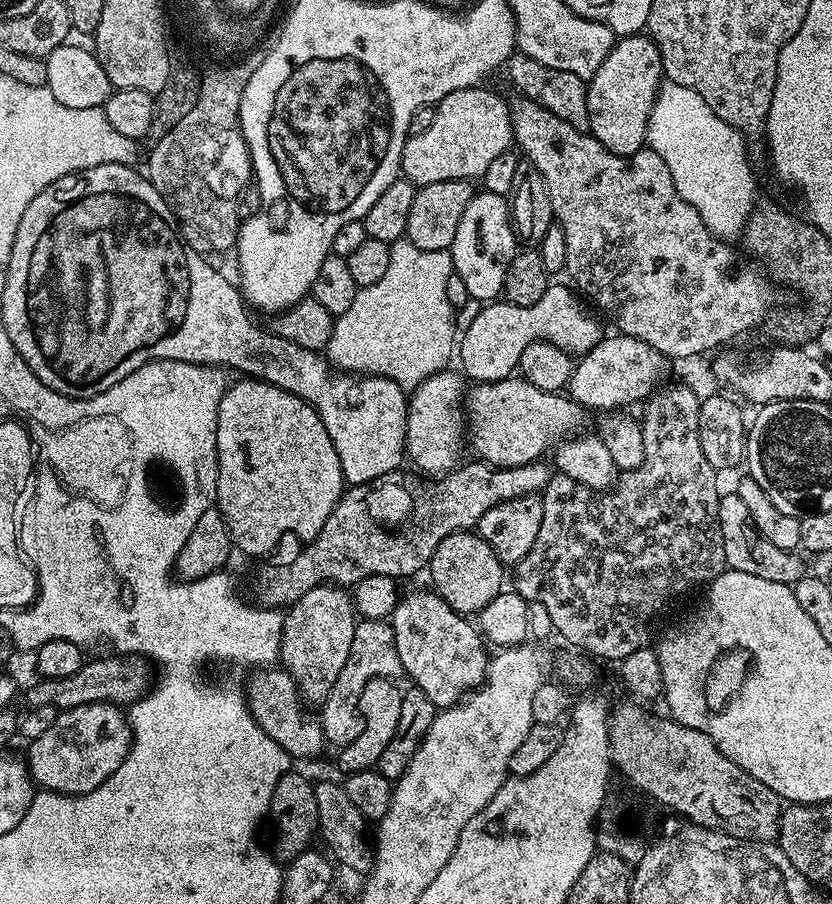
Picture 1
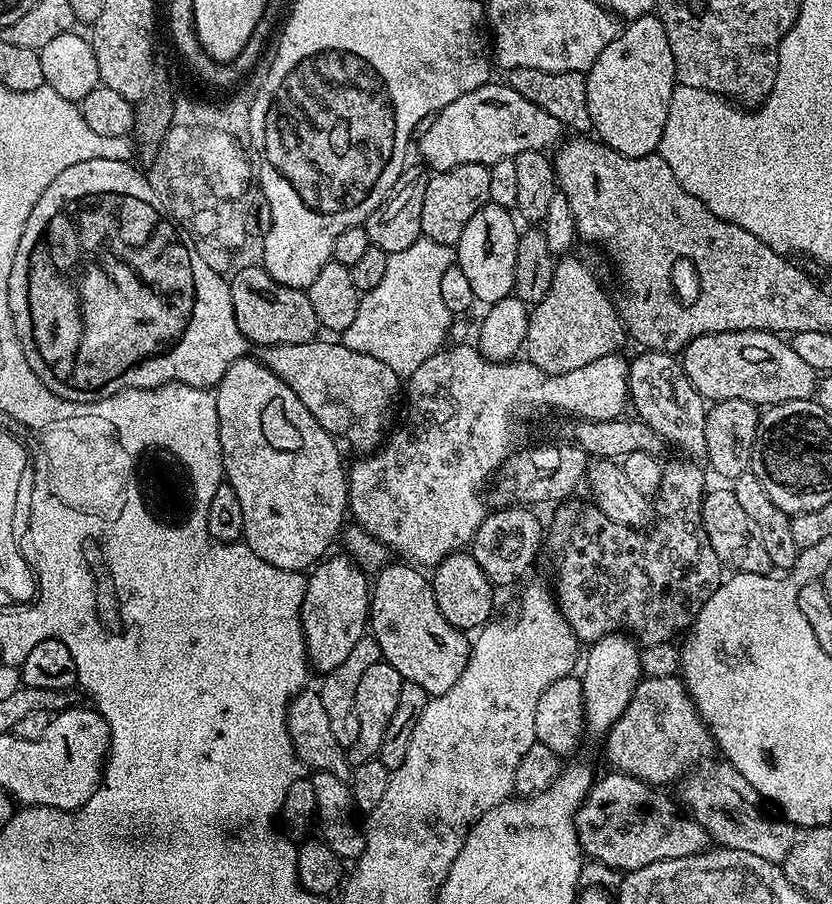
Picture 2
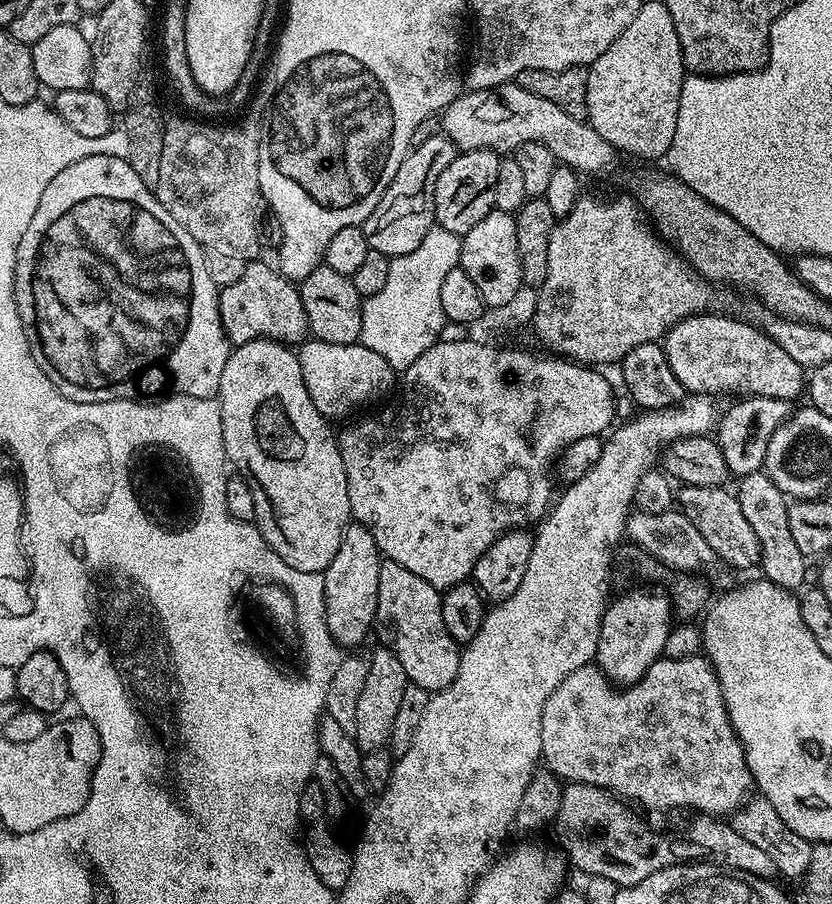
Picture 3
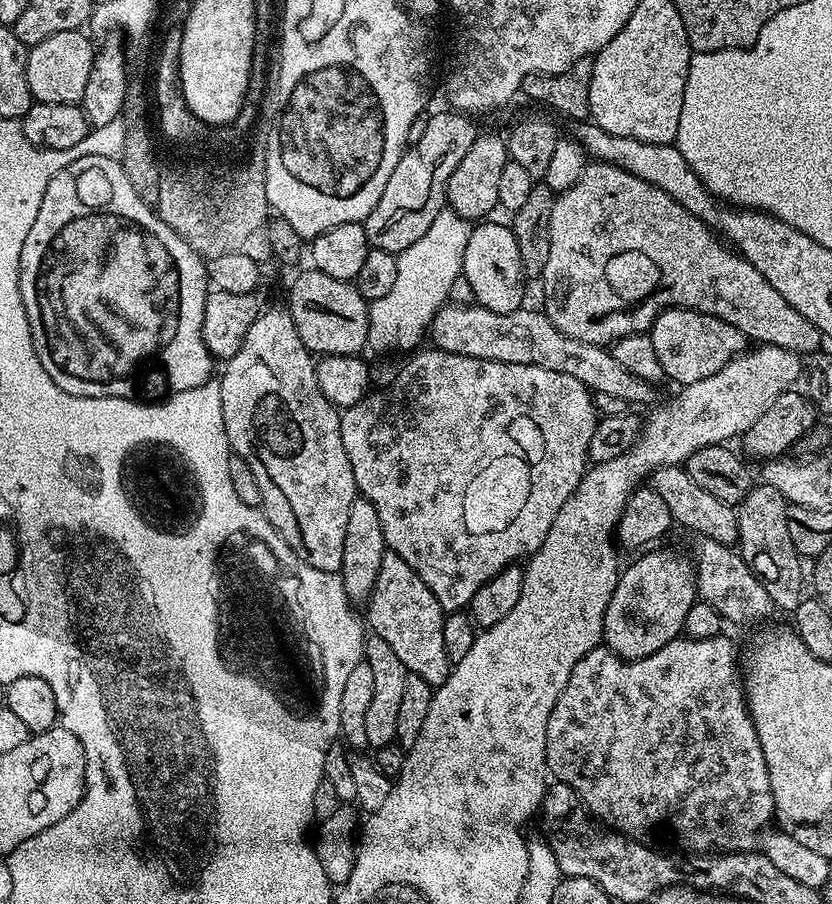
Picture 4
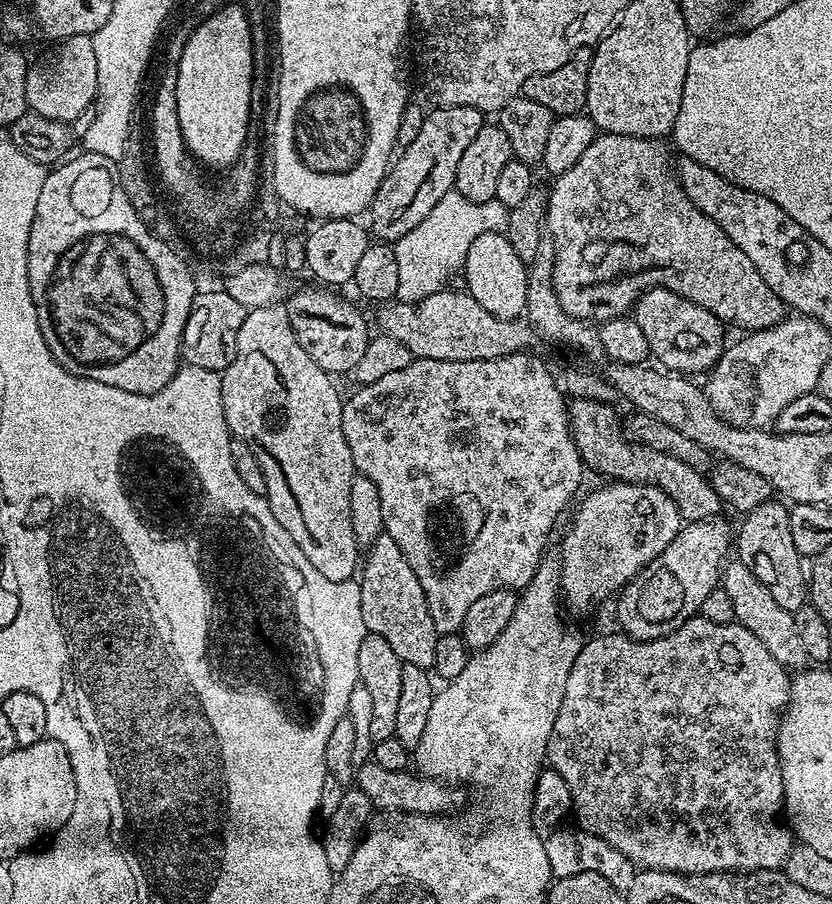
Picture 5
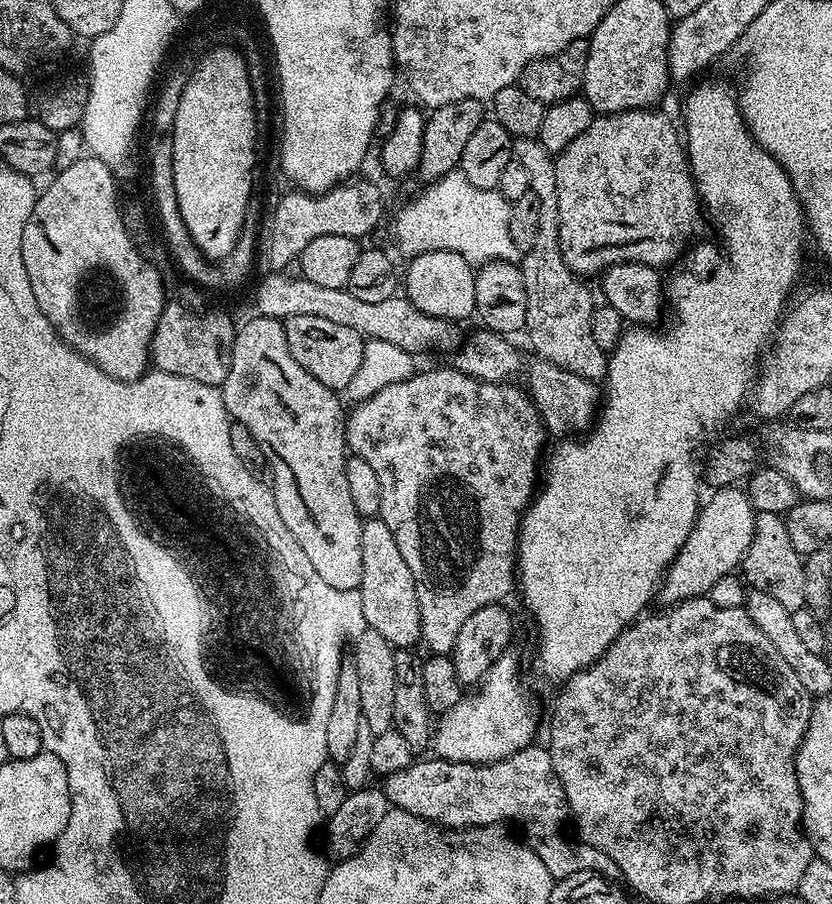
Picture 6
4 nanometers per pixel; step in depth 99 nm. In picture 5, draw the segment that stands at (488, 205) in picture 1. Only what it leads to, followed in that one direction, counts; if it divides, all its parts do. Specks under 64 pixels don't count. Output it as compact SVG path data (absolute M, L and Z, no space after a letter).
M487 232L474 238L470 250L464 259L462 277L466 283L466 291L494 318L499 320L519 320L527 310L527 278L528 269L514 254L514 246L510 246L504 232Z

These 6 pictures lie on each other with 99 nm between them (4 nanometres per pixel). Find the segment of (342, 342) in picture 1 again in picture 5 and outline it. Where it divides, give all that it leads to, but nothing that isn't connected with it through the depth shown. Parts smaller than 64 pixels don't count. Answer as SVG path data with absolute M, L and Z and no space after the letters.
M455 190L448 192L438 201L438 206L426 214L410 234L394 242L398 258L398 294L400 302L424 300L430 294L441 291L452 275L464 267L464 259L478 234L504 232L508 226L508 209L496 199L486 202L470 202Z

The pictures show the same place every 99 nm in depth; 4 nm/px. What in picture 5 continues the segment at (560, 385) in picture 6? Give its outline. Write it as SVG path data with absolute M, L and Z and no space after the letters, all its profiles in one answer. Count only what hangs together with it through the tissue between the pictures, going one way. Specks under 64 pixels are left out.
M573 399L568 404L568 425L572 427L572 440L576 443L576 449L580 457L584 459L585 469L601 472L616 482L625 484L654 484L663 489L665 494L678 506L681 521L689 520L710 520L721 515L722 501L718 493L714 490L711 479L705 473L694 470L694 466L686 466L686 462L678 462L665 452L649 452L647 448L640 444L634 444L621 431L622 424L616 420L615 407L612 404L603 404L600 401L588 401Z

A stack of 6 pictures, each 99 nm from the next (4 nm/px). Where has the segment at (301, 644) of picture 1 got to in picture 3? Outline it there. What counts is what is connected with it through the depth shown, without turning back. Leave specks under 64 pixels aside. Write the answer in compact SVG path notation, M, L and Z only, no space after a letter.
M350 522L344 527L342 542L338 542L338 554L324 573L324 605L326 626L341 649L352 650L373 631L378 610L378 574L382 557L376 539L366 526Z

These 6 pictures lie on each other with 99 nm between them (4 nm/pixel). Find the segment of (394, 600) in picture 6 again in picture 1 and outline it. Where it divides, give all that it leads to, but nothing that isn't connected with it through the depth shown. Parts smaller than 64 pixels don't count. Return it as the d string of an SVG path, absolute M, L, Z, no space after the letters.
M405 591L392 612L390 623L403 675L408 675L411 683L422 689L437 709L443 710L483 681L490 652L487 652L486 641L471 619L453 610L435 591L427 591Z

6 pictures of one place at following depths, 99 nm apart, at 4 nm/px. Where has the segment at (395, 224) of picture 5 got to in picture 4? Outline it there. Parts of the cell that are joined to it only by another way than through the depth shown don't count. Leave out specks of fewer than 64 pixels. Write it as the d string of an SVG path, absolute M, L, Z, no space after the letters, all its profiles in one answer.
M459 110L447 111L427 117L422 138L404 149L403 158L398 166L394 166L382 190L382 198L378 198L378 206L363 217L362 223L371 247L399 254L406 250L406 246L414 246L414 242L418 242L426 230L430 230L430 222L445 211L450 174L458 170L458 162L466 158L466 150L474 146L478 135L471 115Z

